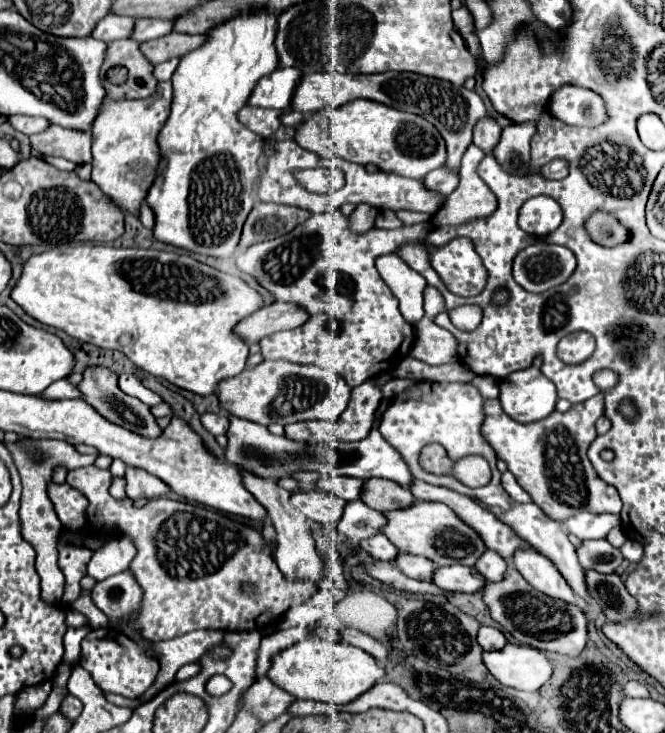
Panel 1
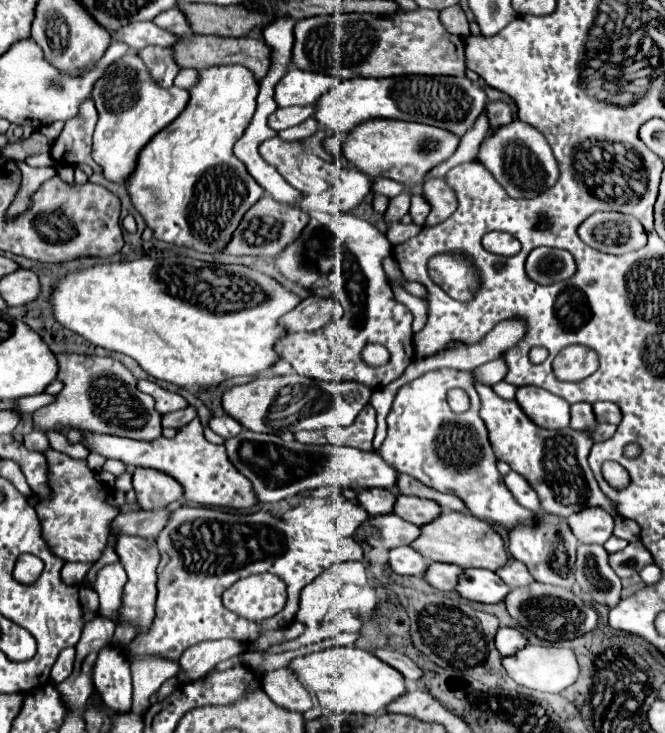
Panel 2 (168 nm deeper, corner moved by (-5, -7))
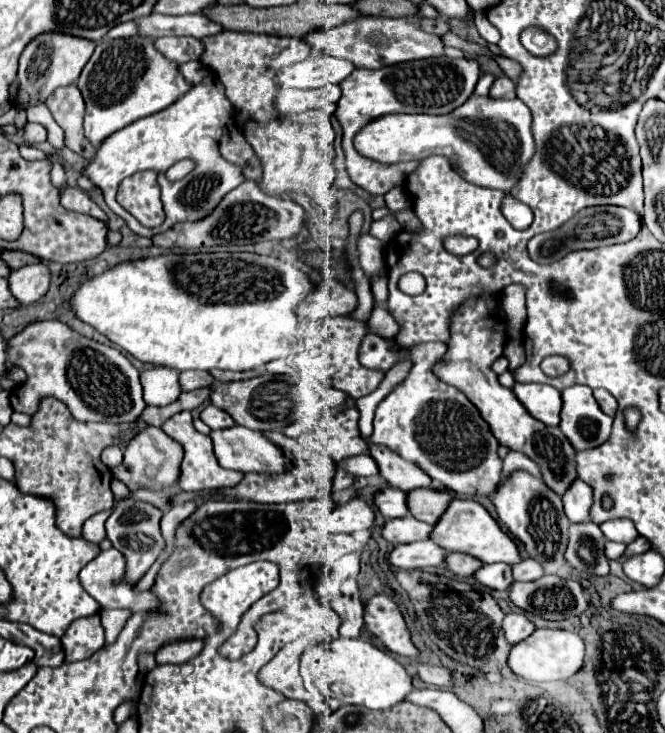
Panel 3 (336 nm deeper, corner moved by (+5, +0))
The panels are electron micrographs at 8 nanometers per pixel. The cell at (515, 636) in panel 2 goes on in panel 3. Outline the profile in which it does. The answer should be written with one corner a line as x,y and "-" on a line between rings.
508,613
504,617
504,623
502,623
502,629
506,633
506,639
508,643
516,645
520,641
524,641
528,635
534,633
534,623
524,615
524,613

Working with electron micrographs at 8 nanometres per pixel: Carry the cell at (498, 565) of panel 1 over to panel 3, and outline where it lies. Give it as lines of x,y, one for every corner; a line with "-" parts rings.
524,559
522,563
512,565
512,573
514,581
536,581
538,577
544,577
542,565
538,565
538,561
534,559

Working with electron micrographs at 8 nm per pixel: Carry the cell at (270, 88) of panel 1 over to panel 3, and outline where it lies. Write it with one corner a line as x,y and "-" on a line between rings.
330,55
306,57
306,61
298,61
286,65
286,69
278,71
276,81
280,87
293,89
317,89
324,85
338,85
356,69
354,63
346,59
336,59

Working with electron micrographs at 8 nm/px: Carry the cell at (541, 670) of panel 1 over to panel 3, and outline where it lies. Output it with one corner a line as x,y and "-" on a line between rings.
536,629
528,639
516,643
510,651
510,669
532,683
566,681
584,663
584,641
572,631
564,629

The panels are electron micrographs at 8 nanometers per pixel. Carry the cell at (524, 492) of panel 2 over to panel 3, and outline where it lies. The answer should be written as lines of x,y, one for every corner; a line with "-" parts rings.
510,451
504,459
504,471
502,473
504,473
504,477
508,477
516,469
524,469
524,471
536,475
536,477
542,475
538,465
534,465
534,461
530,461
530,457
526,457
524,453
518,453
518,451

